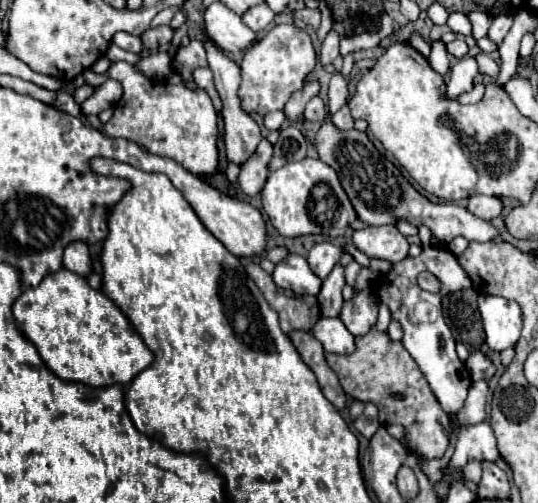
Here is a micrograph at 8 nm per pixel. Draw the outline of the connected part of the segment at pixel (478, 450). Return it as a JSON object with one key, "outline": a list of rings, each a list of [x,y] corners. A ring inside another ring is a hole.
{"outline":[[[451,419],[453,431],[457,435],[455,453],[451,457],[451,467],[463,469],[469,459],[479,461],[497,461],[497,441],[493,435],[491,425],[487,423],[475,423],[475,425],[457,425],[457,419]]]}

